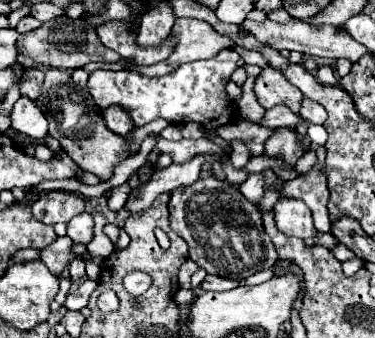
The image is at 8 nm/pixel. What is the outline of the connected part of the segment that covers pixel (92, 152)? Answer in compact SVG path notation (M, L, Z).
M48 69L42 85L42 93L36 99L42 111L46 113L46 119L50 121L50 133L60 141L60 147L66 149L66 153L84 169L94 173L100 181L110 181L114 175L114 169L124 159L132 157L146 135L150 135L150 129L132 129L132 139L128 141L124 135L118 135L110 129L106 129L106 121L102 119L102 111L98 105L94 105L94 99L86 91L82 91L68 73L62 69Z

